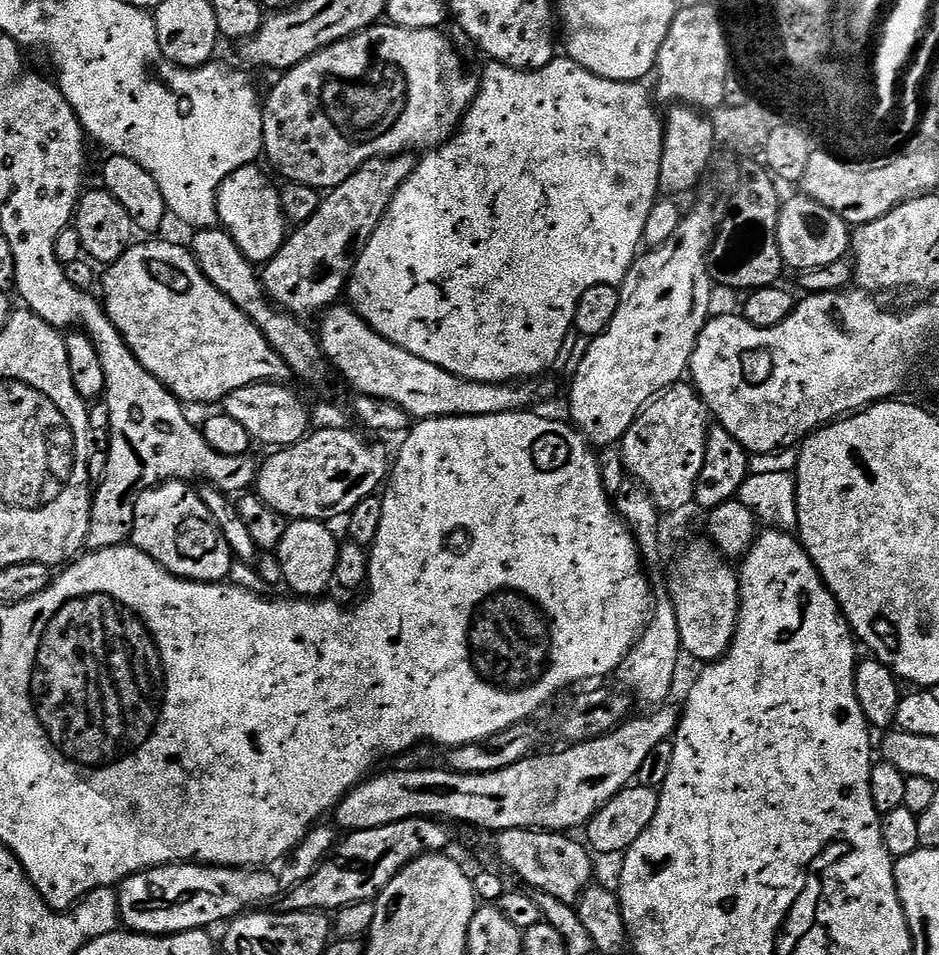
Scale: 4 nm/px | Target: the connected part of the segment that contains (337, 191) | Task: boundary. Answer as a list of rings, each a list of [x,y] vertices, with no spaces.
[[[412,154],[386,156],[362,165],[357,172],[350,174],[350,178],[346,178],[346,182],[331,189],[321,199],[314,218],[299,225],[287,237],[272,260],[263,265],[264,291],[267,292],[268,298],[273,304],[283,308],[285,312],[291,312],[297,318],[308,318],[311,312],[320,314],[333,307],[339,301],[336,299],[345,295],[348,282],[352,278],[352,267],[356,265],[361,250],[366,246],[366,242],[370,242],[374,230],[378,230],[378,222],[382,222],[394,194],[398,194],[398,190],[406,182],[406,178],[410,178],[410,174],[416,168],[417,157],[408,155]]]

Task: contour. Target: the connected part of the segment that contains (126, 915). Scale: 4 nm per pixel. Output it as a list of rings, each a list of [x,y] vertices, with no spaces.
[[[313,827],[275,870],[268,866],[225,868],[199,862],[177,862],[127,876],[118,888],[123,927],[147,936],[173,936],[190,930],[208,930],[219,920],[231,922],[249,910],[267,905],[264,904],[267,900],[279,901],[306,882],[306,878],[332,855],[338,843],[337,829],[320,827]]]

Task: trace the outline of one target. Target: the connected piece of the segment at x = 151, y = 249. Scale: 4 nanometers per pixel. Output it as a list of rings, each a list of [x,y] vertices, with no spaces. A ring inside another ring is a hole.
[[[160,238],[149,239],[152,240],[149,244],[133,243],[122,259],[102,276],[104,310],[118,334],[122,334],[126,346],[130,346],[134,358],[185,405],[223,402],[234,390],[242,390],[242,386],[287,381],[290,373],[284,359],[273,350],[262,330],[204,277],[191,251],[185,245],[183,248],[180,244],[156,239]]]

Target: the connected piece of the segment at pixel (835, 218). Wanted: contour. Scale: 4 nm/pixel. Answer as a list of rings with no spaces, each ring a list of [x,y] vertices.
[[[797,194],[793,200],[785,199],[780,209],[780,221],[778,222],[778,246],[782,250],[782,258],[789,269],[798,268],[801,273],[807,273],[813,269],[831,268],[841,263],[843,256],[850,252],[850,226],[834,210],[826,210],[818,202],[814,202],[809,196]]]

